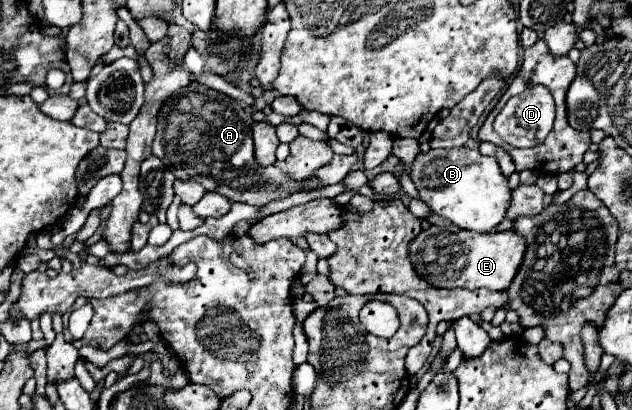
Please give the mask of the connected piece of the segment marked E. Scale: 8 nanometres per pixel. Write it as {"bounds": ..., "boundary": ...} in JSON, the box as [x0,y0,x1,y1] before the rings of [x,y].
{"bounds":[408,229,524,291],"boundary":[[[466,229],[458,231],[438,231],[434,235],[426,235],[424,231],[414,237],[408,245],[410,249],[410,261],[416,269],[416,273],[438,289],[454,289],[454,287],[466,287],[466,289],[494,289],[504,291],[514,275],[516,267],[520,267],[520,259],[524,257],[524,237],[520,237],[514,231],[502,231],[502,233],[474,233]]]}

